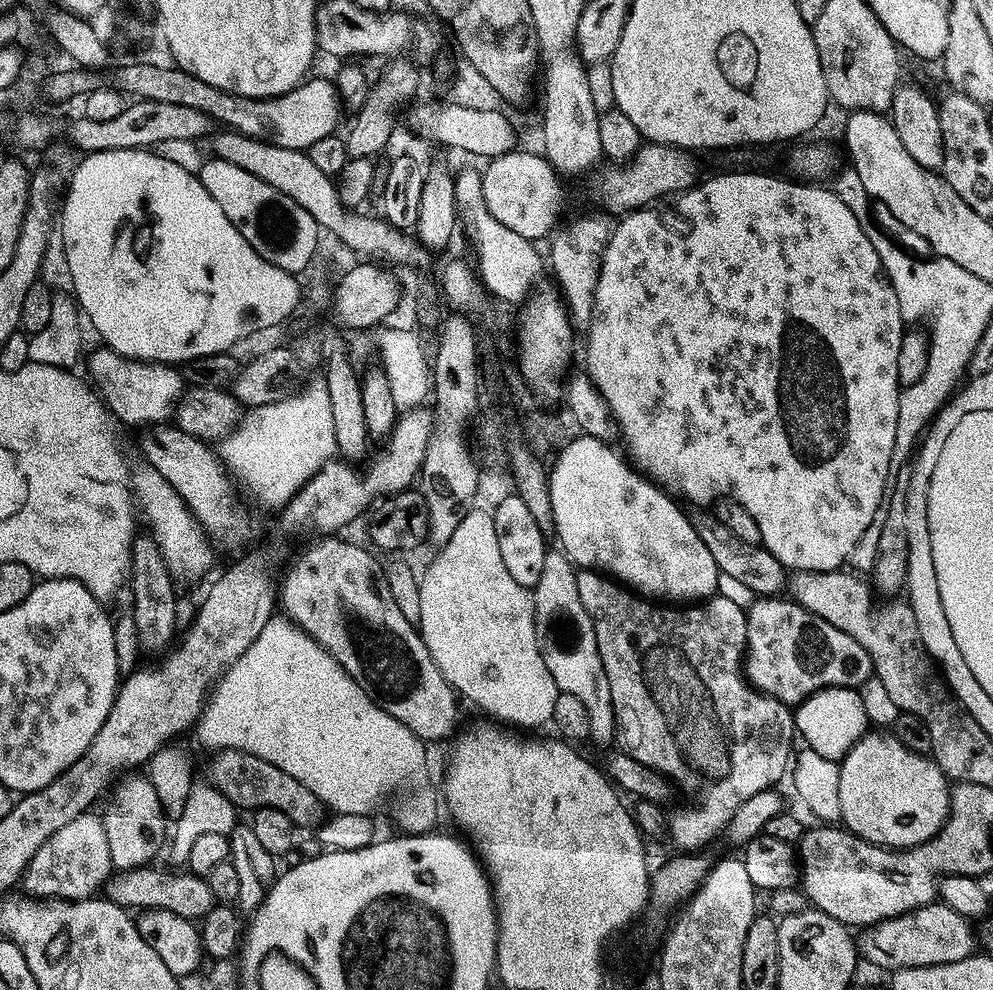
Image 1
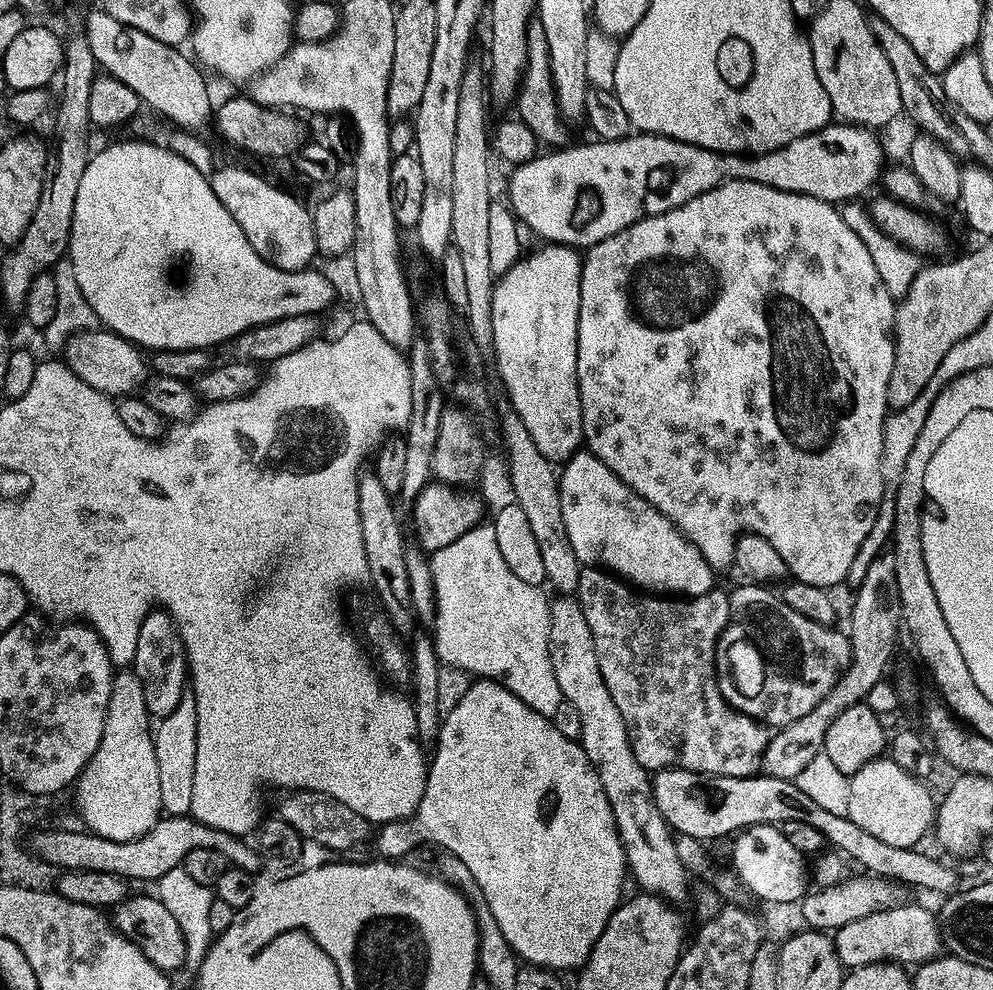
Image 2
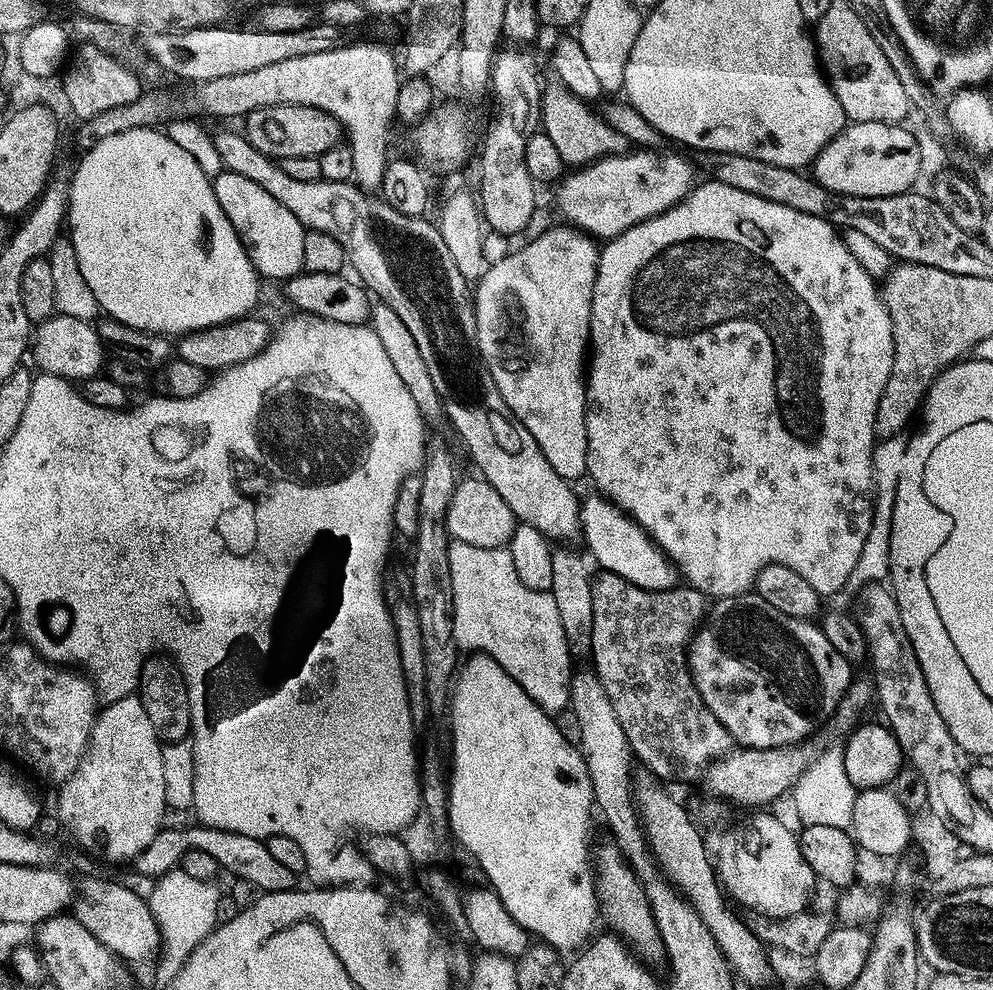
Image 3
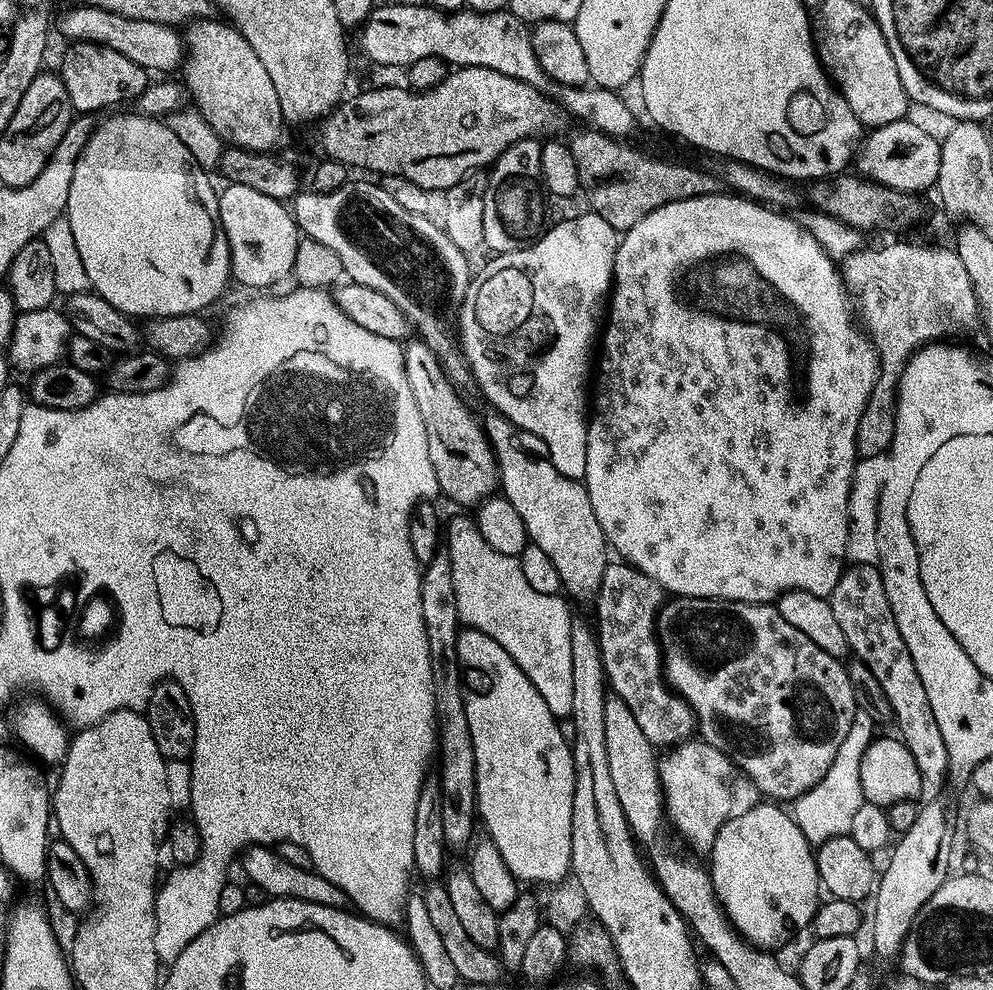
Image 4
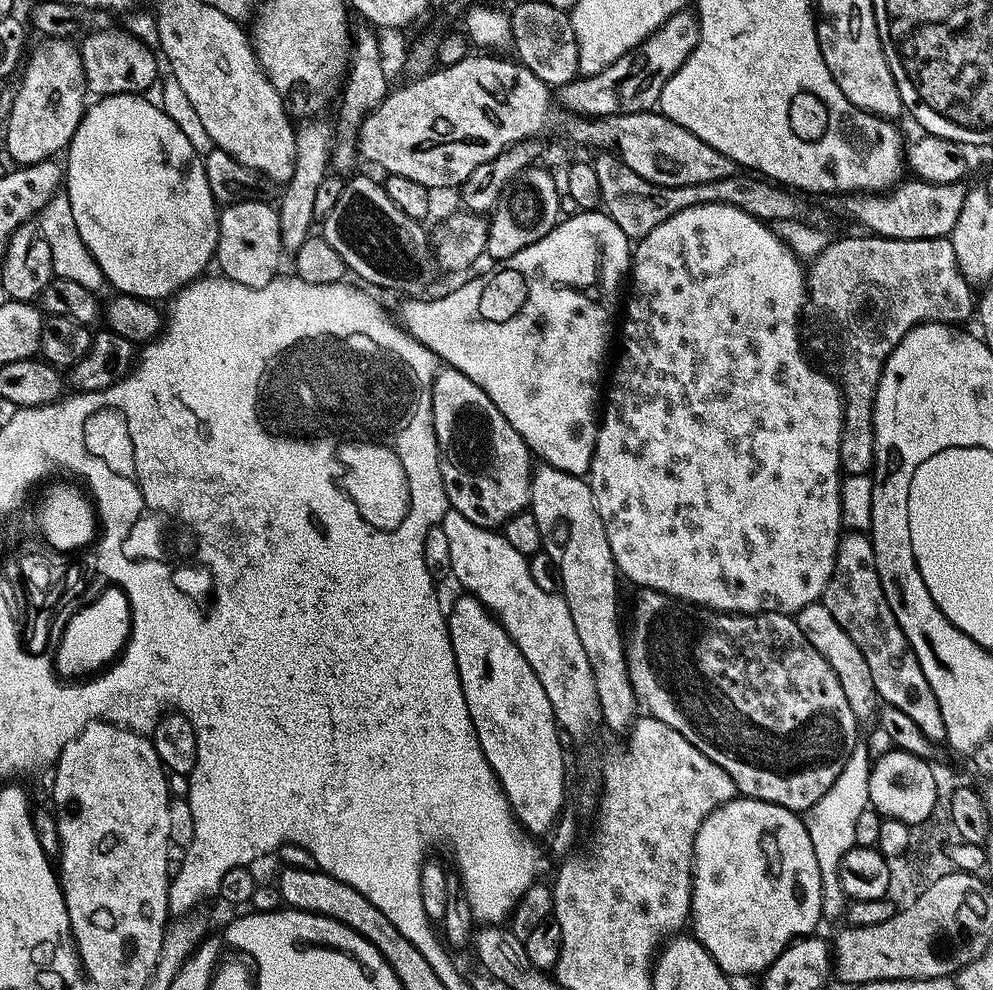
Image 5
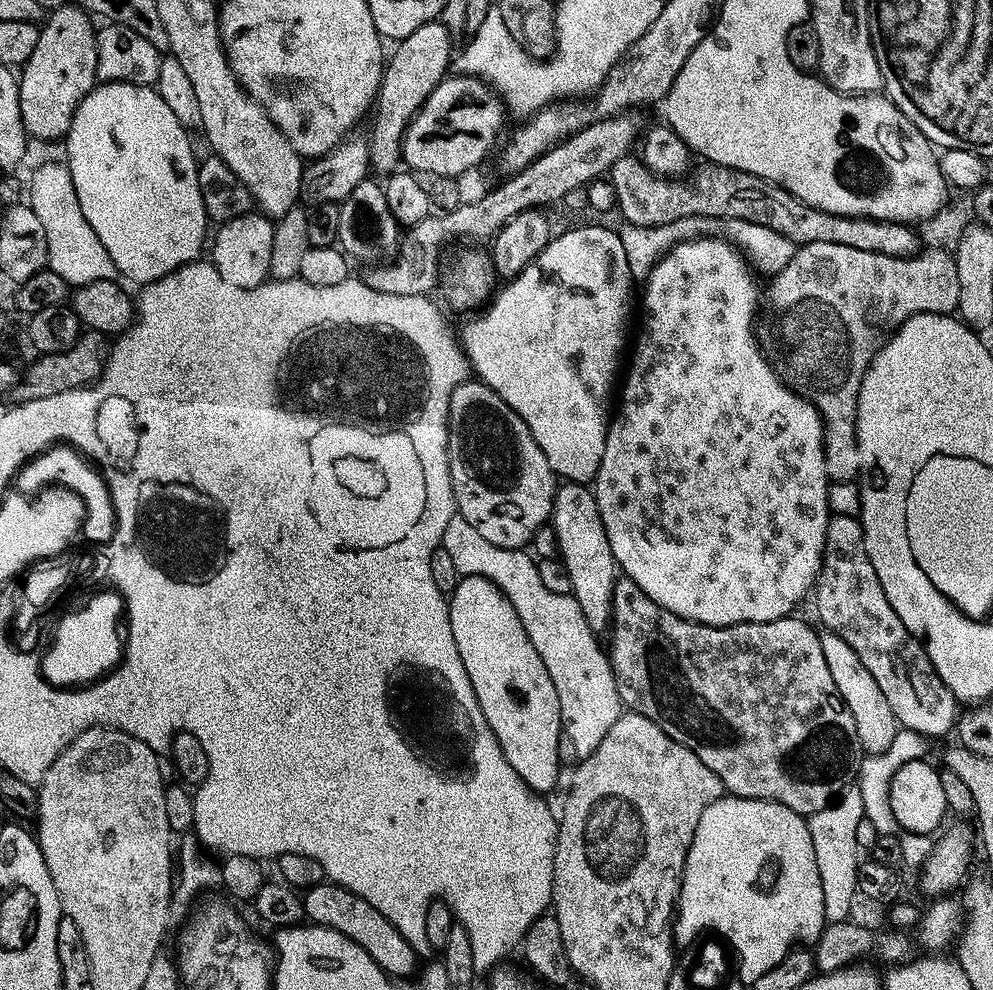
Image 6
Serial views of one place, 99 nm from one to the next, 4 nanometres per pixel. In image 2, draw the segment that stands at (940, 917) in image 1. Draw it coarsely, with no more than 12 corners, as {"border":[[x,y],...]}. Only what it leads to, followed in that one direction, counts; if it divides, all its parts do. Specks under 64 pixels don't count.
{"border":[[918,902],[834,932],[845,969],[941,955],[937,913]]}

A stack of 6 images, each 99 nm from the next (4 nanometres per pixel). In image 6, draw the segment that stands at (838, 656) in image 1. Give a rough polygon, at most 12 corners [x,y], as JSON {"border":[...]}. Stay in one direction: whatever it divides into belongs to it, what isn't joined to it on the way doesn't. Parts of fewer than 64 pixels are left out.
{"border":[[632,580],[621,705],[807,818],[862,749],[817,629],[699,624]]}

